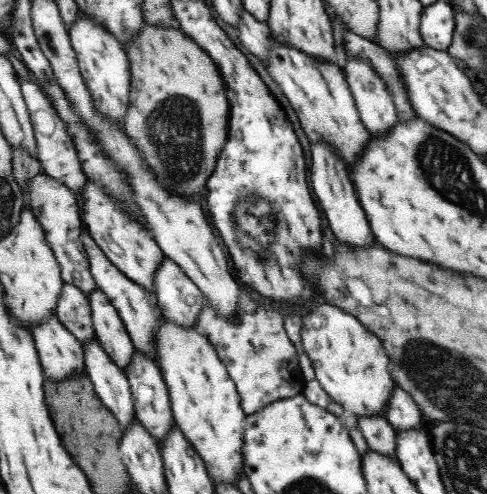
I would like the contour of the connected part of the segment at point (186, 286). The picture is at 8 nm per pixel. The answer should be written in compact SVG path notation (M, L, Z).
M167 256L156 276L156 294L164 316L183 327L197 327L197 317L207 304L203 291Z

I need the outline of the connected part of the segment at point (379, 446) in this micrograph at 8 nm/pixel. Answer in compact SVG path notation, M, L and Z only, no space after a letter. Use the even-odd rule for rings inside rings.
M363 415L357 418L367 448L383 455L397 459L395 456L395 431L384 415Z

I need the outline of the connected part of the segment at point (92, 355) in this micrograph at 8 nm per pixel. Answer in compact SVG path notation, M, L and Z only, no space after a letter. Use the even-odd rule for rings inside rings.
M97 337L83 345L86 373L93 381L96 393L120 420L121 427L127 430L136 417L136 408L128 376L123 373L125 370L113 361Z

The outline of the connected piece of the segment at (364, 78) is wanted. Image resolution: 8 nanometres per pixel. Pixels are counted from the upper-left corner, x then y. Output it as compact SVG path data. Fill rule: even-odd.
M346 56L344 79L355 98L360 121L370 136L391 132L391 127L397 122L393 99L369 59Z

